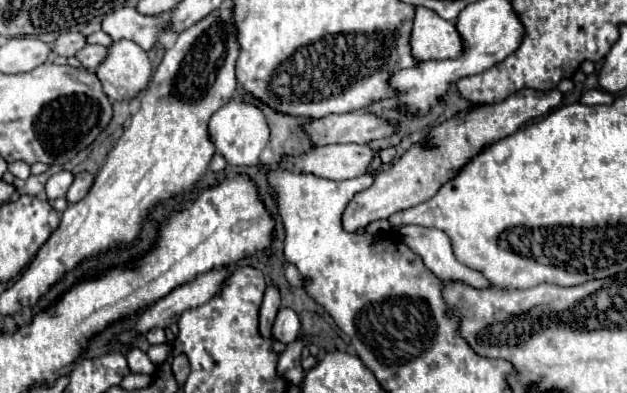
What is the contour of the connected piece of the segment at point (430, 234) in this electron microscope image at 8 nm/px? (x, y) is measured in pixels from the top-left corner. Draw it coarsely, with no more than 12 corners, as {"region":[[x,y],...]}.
{"region":[[419,225],[395,231],[439,279],[489,287],[455,259],[443,231]]}

